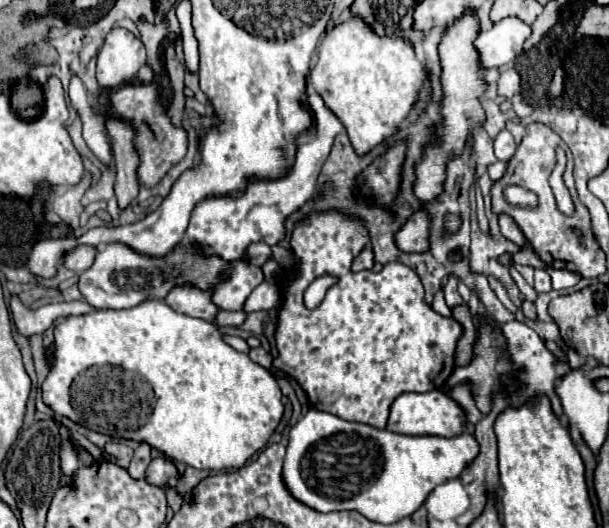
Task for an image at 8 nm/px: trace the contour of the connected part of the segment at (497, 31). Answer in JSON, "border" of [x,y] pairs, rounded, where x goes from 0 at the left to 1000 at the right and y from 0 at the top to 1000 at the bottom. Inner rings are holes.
{"border":[[[833,30],[810,45],[806,57],[790,61],[780,76],[790,121],[796,133],[829,125],[859,98],[859,80],[872,68],[872,49],[849,30]]]}

